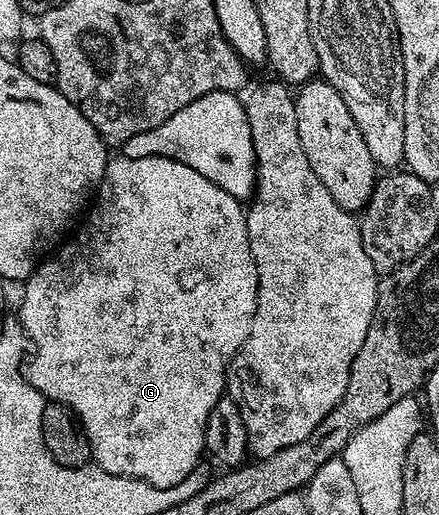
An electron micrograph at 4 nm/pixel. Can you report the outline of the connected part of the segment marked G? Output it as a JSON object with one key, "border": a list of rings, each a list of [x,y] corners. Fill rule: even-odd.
{"border":[[[115,156],[106,163],[106,171],[98,185],[92,209],[85,218],[25,279],[26,291],[22,294],[16,317],[24,328],[32,354],[34,350],[34,359],[28,362],[28,377],[47,402],[62,402],[77,414],[82,421],[82,431],[90,441],[93,465],[112,476],[144,480],[156,488],[172,488],[183,482],[203,461],[208,418],[212,408],[216,408],[218,401],[227,393],[230,362],[244,340],[248,340],[248,332],[256,316],[258,273],[252,248],[248,244],[246,210],[239,199],[228,196],[224,188],[212,184],[212,180],[200,176],[200,172],[188,168],[188,164],[180,164],[171,158]]]}

